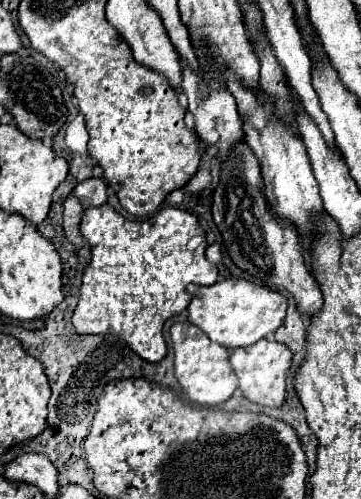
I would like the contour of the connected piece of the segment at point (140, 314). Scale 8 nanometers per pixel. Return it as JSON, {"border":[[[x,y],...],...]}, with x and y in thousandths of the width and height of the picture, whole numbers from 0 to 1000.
{"border":[[[307,411],[252,415],[235,423],[224,439],[224,467],[247,483],[258,519],[230,543],[224,595],[202,631],[202,651],[219,671],[324,671],[335,675],[391,719],[413,727],[435,727],[463,711],[463,691],[452,679],[452,651],[468,635],[501,627],[524,611],[524,595],[512,575],[524,567],[540,571],[590,571],[607,555],[601,531],[584,531],[568,519],[568,471],[551,443],[490,415],[457,415],[440,427],[396,439],[357,443],[330,431]]]}

